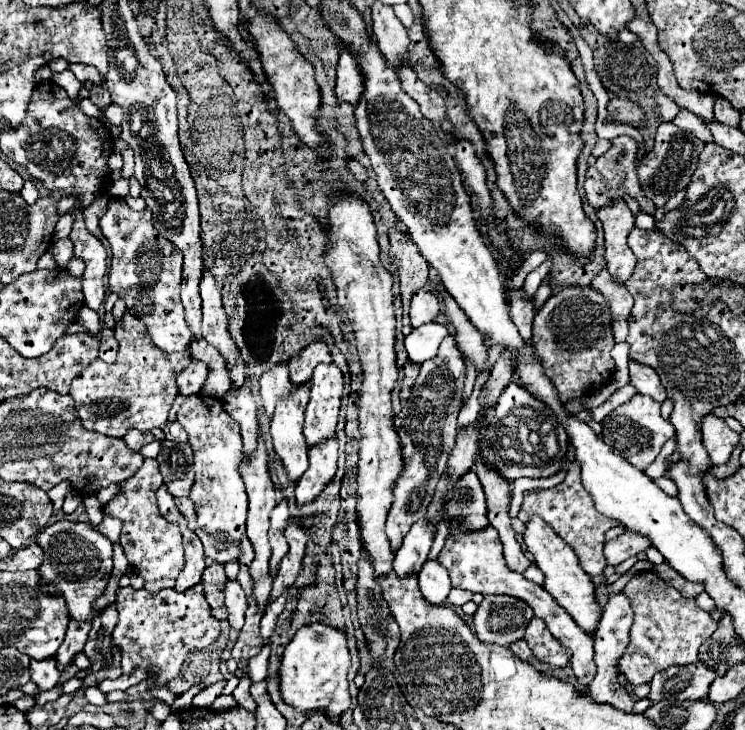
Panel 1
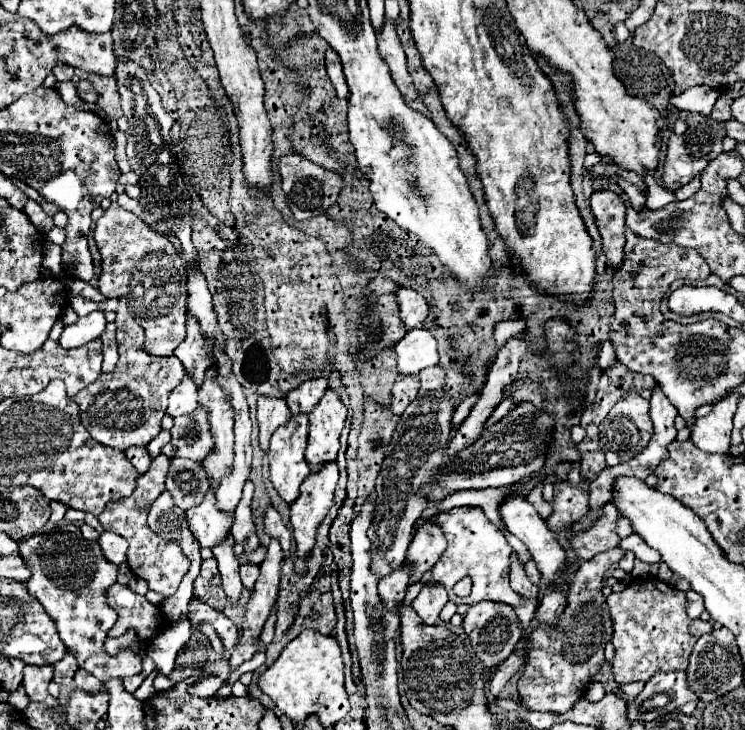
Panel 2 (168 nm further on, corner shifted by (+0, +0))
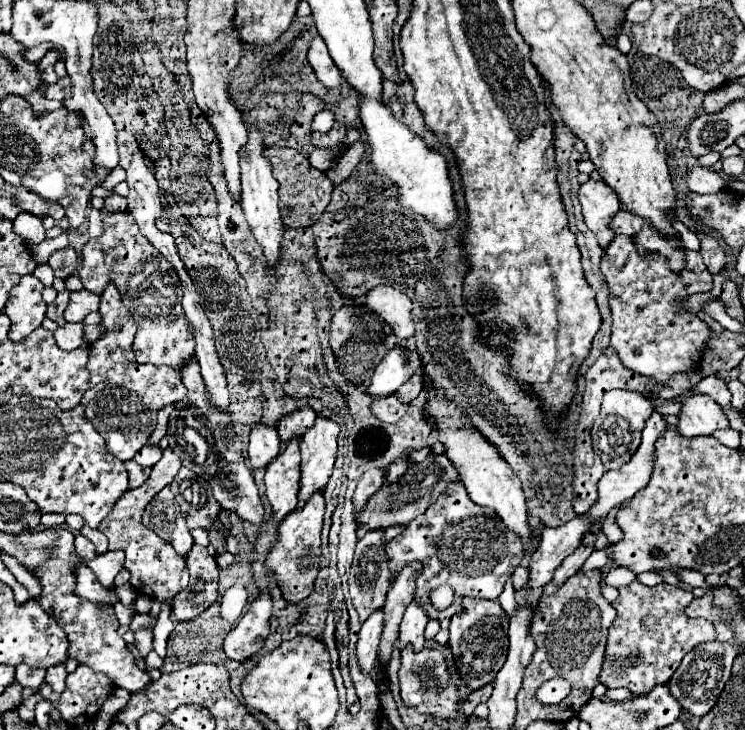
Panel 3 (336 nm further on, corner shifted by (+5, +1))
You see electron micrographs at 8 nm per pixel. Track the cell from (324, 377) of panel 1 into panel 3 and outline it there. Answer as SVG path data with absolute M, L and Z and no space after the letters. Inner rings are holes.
M317 415L315 425L303 433L299 507L305 505L305 501L315 491L321 491L329 481L337 455L337 435L339 435L339 425L325 415Z

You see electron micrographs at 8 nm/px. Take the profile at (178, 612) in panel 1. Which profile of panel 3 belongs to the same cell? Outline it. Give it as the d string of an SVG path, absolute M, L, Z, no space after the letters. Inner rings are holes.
M85 565L77 569L77 587L75 587L75 593L79 597L85 597L89 601L97 601L97 603L103 603L103 605L115 605L115 603L119 603L119 597L115 593L115 589L113 589L113 593L109 593L109 589L105 589L97 581L95 573L89 567L85 567Z

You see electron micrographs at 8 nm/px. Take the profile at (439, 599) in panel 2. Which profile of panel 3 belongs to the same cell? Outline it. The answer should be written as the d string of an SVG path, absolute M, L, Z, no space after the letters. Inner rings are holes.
M411 601L405 609L403 621L401 621L401 633L399 633L399 649L403 649L407 643L413 645L413 649L423 649L425 645L425 625L429 623L429 617L425 613L425 609L421 609L421 605L417 605L417 601Z

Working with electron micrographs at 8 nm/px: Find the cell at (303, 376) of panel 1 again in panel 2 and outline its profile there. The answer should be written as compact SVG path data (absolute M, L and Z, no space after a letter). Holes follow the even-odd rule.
M318 378L318 380L308 380L302 386L298 386L296 390L292 390L292 394L286 396L290 414L292 416L308 414L320 402L326 388L328 388L328 382L324 378Z

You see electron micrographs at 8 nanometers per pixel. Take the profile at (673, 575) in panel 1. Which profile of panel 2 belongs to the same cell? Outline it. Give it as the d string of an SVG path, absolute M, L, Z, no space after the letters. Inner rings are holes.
M688 590L686 592L686 608L688 608L688 616L690 618L698 618L702 612L704 612L704 602L702 602L702 596L694 590Z

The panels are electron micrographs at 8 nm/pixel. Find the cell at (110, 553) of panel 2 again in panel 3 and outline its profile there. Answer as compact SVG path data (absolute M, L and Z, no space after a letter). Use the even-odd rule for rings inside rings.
M105 551L105 553L97 555L95 559L87 561L87 567L97 575L101 585L113 587L115 575L123 569L123 559L125 559L125 555L121 551Z

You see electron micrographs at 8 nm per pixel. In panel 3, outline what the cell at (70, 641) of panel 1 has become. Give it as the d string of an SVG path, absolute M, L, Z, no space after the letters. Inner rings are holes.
M65 663L61 665L53 665L47 669L47 677L45 681L53 687L55 693L61 693L65 689L65 677L67 677L67 671L65 671Z

